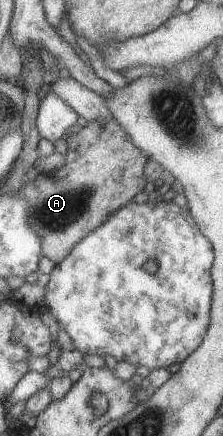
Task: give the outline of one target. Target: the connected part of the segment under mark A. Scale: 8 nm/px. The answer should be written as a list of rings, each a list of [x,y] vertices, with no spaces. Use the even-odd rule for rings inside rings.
[[[114,117],[103,121],[96,119],[90,121],[66,141],[68,150],[64,154],[64,166],[56,172],[38,175],[26,181],[19,192],[27,203],[29,227],[39,235],[41,256],[46,256],[55,263],[64,260],[64,257],[68,256],[80,240],[104,224],[116,209],[130,203],[148,186],[148,180],[145,177],[145,162],[149,159],[149,154],[140,150],[132,142],[128,133]]]

